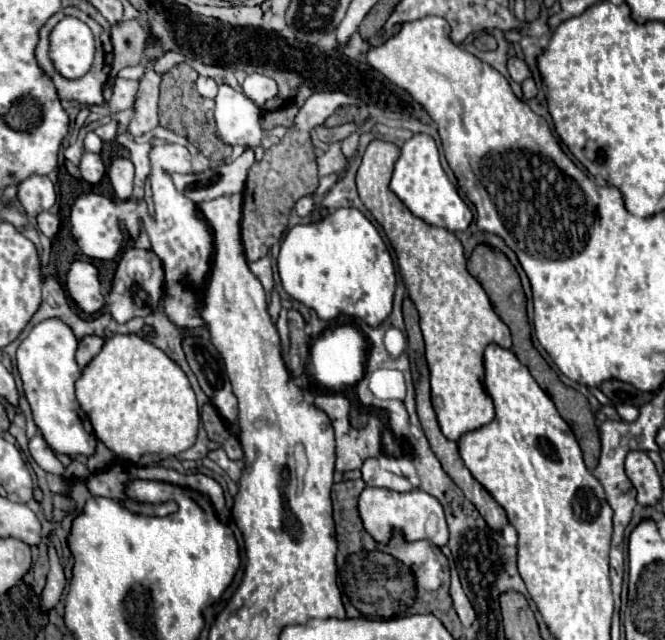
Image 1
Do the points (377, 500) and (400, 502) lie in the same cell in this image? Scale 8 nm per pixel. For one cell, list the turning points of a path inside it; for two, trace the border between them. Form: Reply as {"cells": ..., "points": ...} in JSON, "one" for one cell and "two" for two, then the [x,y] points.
{"cells":"one","points":[[388,503]]}

